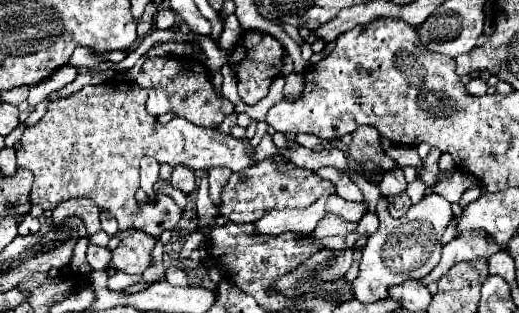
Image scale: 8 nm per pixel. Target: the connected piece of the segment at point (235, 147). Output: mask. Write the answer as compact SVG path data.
M109 81L109 83L101 83L101 85L85 85L81 91L73 93L73 95L67 97L67 99L49 101L47 113L41 117L41 121L39 121L37 125L25 129L25 133L23 133L23 137L21 137L21 149L17 151L17 165L19 165L19 167L25 167L25 169L31 169L31 171L33 171L33 177L35 177L33 187L31 187L31 205L41 205L45 211L53 211L61 201L67 201L67 199L73 199L73 197L89 197L89 199L93 199L93 201L97 203L97 207L99 207L101 211L105 211L107 215L111 215L113 219L117 219L119 231L123 233L123 231L129 231L129 229L131 229L133 217L137 215L137 209L139 209L139 207L137 207L137 201L135 201L135 193L137 193L137 189L139 189L139 165L141 157L147 155L147 157L157 159L159 163L169 163L171 167L183 163L183 165L187 165L187 167L191 167L191 169L195 169L195 171L197 171L197 169L205 169L205 171L207 171L207 169L213 169L213 167L229 167L231 171L243 171L243 169L255 165L255 149L249 149L249 145L251 145L249 139L237 139L237 137L233 137L233 135L229 135L229 133L221 133L221 131L217 131L217 129L199 127L199 125L195 125L195 123L183 121L183 117L173 119L173 121L169 121L167 125L159 125L157 119L147 113L145 101L147 101L147 89L135 85L135 81L131 81L131 83L127 83L127 81Z

